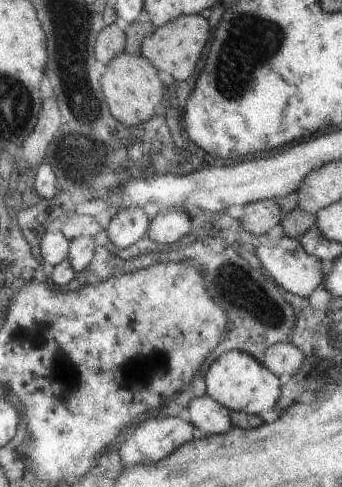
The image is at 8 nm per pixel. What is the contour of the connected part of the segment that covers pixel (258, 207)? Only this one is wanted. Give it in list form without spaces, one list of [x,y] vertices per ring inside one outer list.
[[[264,199],[243,204],[240,227],[250,235],[265,236],[268,229],[278,224],[282,218],[280,207],[274,199]]]

